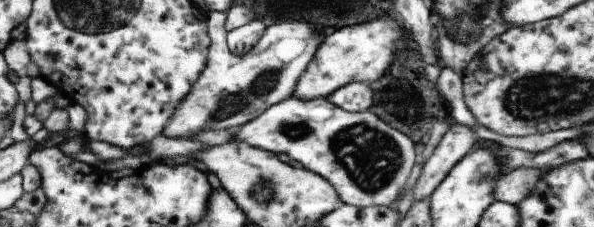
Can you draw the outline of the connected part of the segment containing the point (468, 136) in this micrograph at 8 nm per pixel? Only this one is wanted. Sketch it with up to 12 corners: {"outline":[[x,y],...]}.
{"outline":[[452,122],[413,185],[411,205],[429,199],[449,169],[479,142]]}

